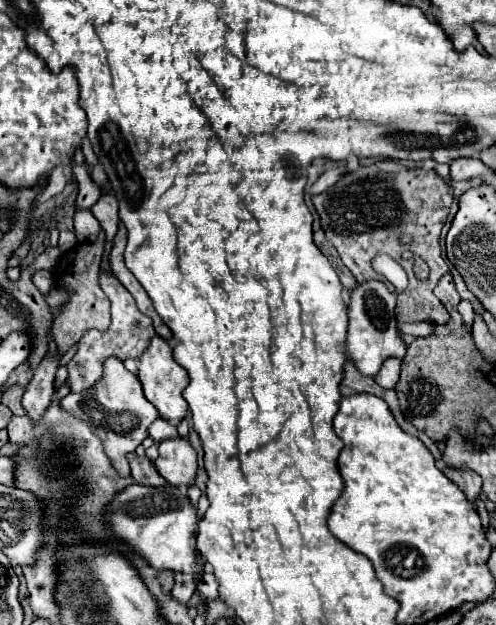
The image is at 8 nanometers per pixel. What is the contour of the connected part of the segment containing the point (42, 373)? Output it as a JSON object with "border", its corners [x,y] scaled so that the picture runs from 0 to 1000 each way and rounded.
{"border":[[[119,562],[115,565],[95,565],[91,574],[71,590],[67,610],[50,622],[46,651],[67,674],[79,674],[83,664],[91,661],[95,648],[103,645],[103,635],[111,629],[107,610],[111,610],[111,597],[115,597],[115,587],[119,587],[119,574],[123,574]]]}

